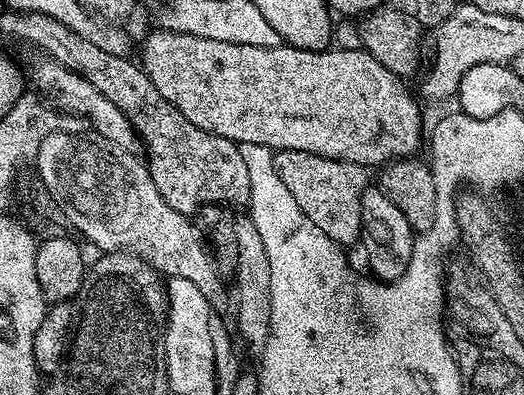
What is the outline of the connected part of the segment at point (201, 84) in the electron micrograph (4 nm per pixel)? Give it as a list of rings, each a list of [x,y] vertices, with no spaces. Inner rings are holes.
[[[181,29],[178,30],[152,31],[142,42],[140,65],[145,70],[148,80],[152,80],[152,84],[156,86],[156,92],[160,92],[160,96],[164,96],[164,100],[168,100],[168,104],[172,104],[172,108],[176,108],[180,112],[180,116],[184,116],[184,120],[196,124],[196,128],[200,128],[204,132],[215,134],[216,136],[224,136],[228,140],[237,142],[246,148],[249,148],[249,146],[267,146],[270,152],[299,150],[300,152],[308,152],[309,154],[324,156],[332,160],[360,164],[367,168],[373,168],[373,166],[381,168],[395,160],[409,159],[411,156],[417,155],[414,153],[417,152],[418,145],[421,142],[423,145],[422,118],[418,115],[418,106],[414,103],[413,96],[406,91],[406,86],[402,83],[405,81],[399,75],[389,71],[380,60],[374,59],[366,49],[334,50],[335,48],[327,48],[324,50],[301,50],[295,46],[285,44],[253,46],[252,44],[208,40],[200,36],[192,36]]]

